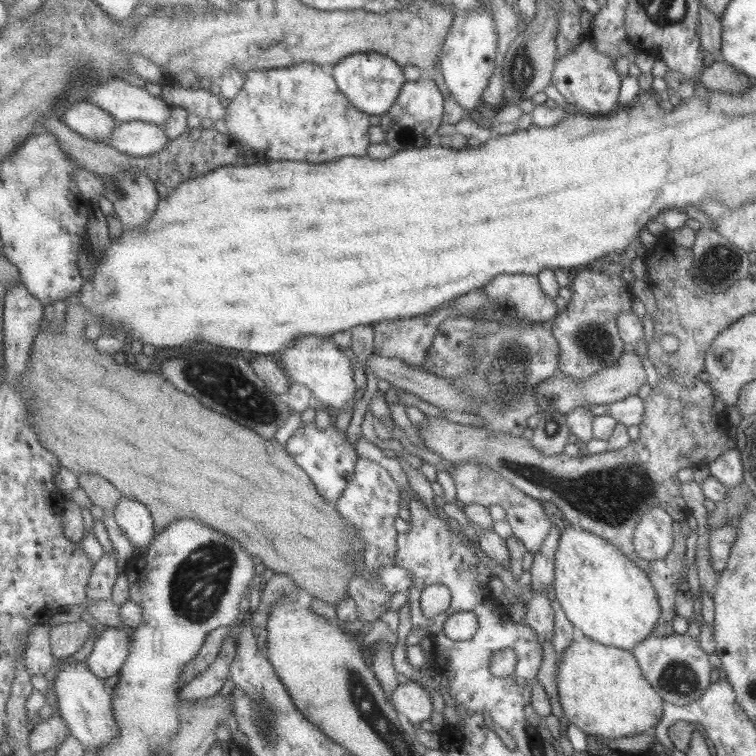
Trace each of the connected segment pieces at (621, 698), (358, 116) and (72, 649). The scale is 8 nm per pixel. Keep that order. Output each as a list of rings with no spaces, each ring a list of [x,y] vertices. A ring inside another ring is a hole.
[[[578,633],[560,654],[556,685],[567,722],[586,736],[629,738],[651,732],[663,714],[661,698],[643,678],[630,650],[607,646]]]
[[[301,63],[285,68],[250,70],[246,74],[246,81],[243,90],[237,98],[230,101],[228,113],[225,121],[227,122],[228,133],[235,137],[239,142],[254,148],[256,157],[260,161],[264,160],[288,160],[288,161],[307,161],[310,163],[327,163],[342,159],[344,156],[365,156],[369,152],[371,138],[369,138],[369,126],[371,126],[371,115],[357,108],[347,98],[346,93],[339,88],[336,78],[330,68],[315,63]]]
[[[82,619],[52,626],[53,654],[58,660],[63,660],[79,652],[89,642],[91,632],[95,632],[94,625]]]

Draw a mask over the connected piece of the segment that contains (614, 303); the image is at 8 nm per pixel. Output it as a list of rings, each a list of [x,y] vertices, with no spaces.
[[[584,269],[575,273],[568,287],[571,296],[563,310],[548,324],[558,346],[557,372],[573,382],[587,380],[592,374],[611,366],[623,352],[623,341],[618,335],[615,319],[631,310],[634,297],[629,283],[621,275],[609,276]]]

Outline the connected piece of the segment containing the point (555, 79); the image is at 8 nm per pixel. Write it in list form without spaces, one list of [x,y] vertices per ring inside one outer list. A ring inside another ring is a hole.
[[[585,39],[572,48],[565,56],[557,56],[551,77],[551,84],[569,104],[569,109],[581,115],[608,115],[614,113],[618,104],[618,90],[621,77],[615,70],[614,62],[604,54],[597,52]]]

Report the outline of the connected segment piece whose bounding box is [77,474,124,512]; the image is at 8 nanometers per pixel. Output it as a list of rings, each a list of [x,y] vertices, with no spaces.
[[[81,474],[77,476],[79,486],[83,487],[101,509],[115,511],[124,494],[110,480],[98,474]]]

